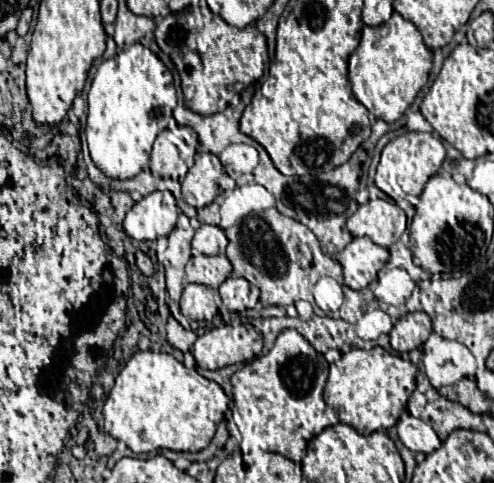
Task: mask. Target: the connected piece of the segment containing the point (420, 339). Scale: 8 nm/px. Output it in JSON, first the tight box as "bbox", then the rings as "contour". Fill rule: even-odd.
{"bbox":[390,312,432,352],"contour":[[[426,312],[404,314],[390,332],[390,346],[396,352],[410,352],[420,348],[432,334],[432,322]]]}

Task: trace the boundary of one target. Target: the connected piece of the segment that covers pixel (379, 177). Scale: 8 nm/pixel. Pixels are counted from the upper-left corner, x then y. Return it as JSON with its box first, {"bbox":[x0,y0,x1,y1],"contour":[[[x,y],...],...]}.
{"bbox":[374,132,446,202],"contour":[[[430,132],[400,134],[384,146],[382,156],[380,156],[380,164],[376,168],[374,182],[382,192],[386,192],[396,202],[406,198],[408,194],[420,196],[428,178],[440,170],[444,156],[446,156],[446,150],[444,150],[444,144],[438,136],[434,136]]]}

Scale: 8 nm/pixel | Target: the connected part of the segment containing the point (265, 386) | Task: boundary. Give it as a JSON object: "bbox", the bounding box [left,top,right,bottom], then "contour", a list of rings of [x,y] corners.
{"bbox":[232,328,338,464],"contour":[[[286,328],[278,336],[274,348],[266,356],[254,358],[252,362],[248,362],[244,368],[240,368],[232,376],[234,406],[238,408],[242,418],[254,430],[258,430],[258,434],[262,434],[270,452],[282,454],[282,456],[290,458],[292,462],[300,464],[300,460],[304,458],[308,442],[316,434],[320,434],[324,428],[338,424],[338,414],[322,398],[322,390],[326,386],[326,380],[328,380],[328,362],[324,360],[324,356],[320,352],[316,352],[312,348],[312,344],[302,334],[298,334],[294,328]]]}

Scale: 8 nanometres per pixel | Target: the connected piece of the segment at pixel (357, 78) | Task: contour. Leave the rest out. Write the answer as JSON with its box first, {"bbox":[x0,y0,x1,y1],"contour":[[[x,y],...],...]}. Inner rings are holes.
{"bbox":[350,12,432,122],"contour":[[[394,12],[392,18],[380,26],[366,26],[362,30],[360,46],[350,56],[350,80],[352,80],[352,92],[354,92],[356,100],[360,104],[364,104],[370,114],[374,114],[376,118],[380,118],[384,122],[396,122],[406,112],[406,108],[418,96],[420,88],[428,82],[430,70],[432,70],[430,48],[426,48],[426,44],[422,42],[418,28],[410,20],[404,20],[398,12]]]}

